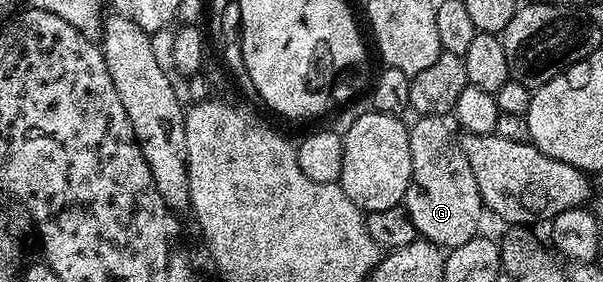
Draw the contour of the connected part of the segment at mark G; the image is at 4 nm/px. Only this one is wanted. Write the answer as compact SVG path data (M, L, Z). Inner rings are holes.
M417 116L414 121L409 124L411 182L407 186L403 209L420 239L430 240L442 250L463 246L463 242L478 235L480 228L477 227L483 213L475 174L471 174L471 166L455 136L453 140L454 129L449 129L442 117Z

